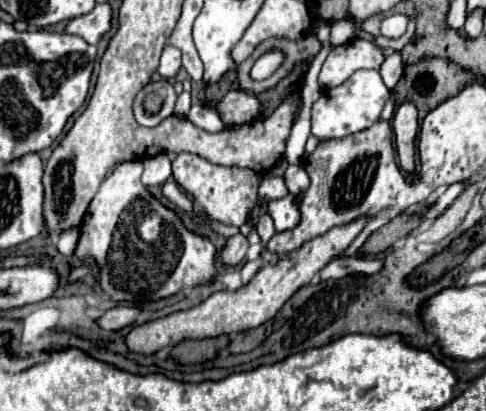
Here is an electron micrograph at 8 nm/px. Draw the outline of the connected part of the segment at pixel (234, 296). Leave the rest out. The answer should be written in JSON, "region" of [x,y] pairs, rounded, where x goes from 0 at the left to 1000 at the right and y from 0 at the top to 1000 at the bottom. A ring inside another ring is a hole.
{"region":[[[745,523],[712,547],[695,547],[683,552],[675,567],[646,577],[638,586],[630,586],[609,616],[597,620],[580,620],[572,635],[543,645],[506,698],[494,698],[486,708],[444,708],[436,713],[424,732],[416,732],[412,742],[387,752],[387,757],[366,757],[354,766],[342,766],[333,776],[321,781],[305,781],[288,796],[276,796],[263,820],[259,820],[259,839],[263,849],[292,859],[292,864],[309,864],[321,859],[346,839],[362,839],[379,825],[424,825],[424,820],[449,820],[449,815],[473,815],[486,805],[506,805],[506,800],[523,800],[531,791],[539,791],[543,781],[560,776],[580,742],[626,693],[634,693],[642,684],[642,674],[691,620],[708,616],[716,606],[716,596],[728,586],[728,577],[753,552],[761,528]]]}

